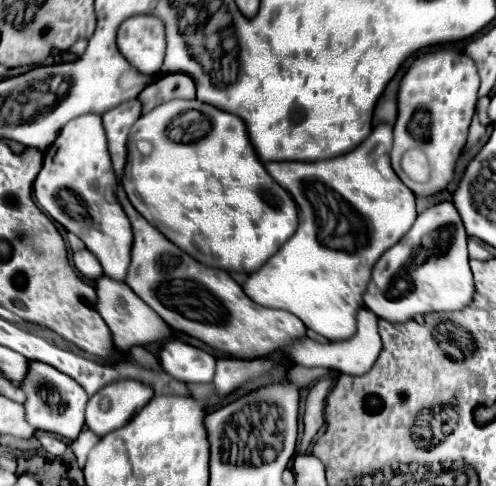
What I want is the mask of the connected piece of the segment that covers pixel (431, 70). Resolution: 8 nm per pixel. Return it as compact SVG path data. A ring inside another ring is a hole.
M434 49L420 55L408 73L400 81L398 91L398 119L394 125L394 147L392 147L392 167L402 183L416 197L430 197L448 187L454 177L456 159L466 145L468 125L474 115L478 99L480 77L476 65L470 57L458 49ZM408 149L420 149L430 161L430 181L420 185L410 181L402 169L400 159Z

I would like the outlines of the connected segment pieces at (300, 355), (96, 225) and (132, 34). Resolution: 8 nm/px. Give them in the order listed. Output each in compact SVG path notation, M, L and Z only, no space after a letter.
M362 307L356 315L357 331L354 337L344 341L326 341L326 343L318 343L310 337L298 339L296 343L288 343L288 347L284 347L284 355L294 363L294 365L302 365L302 367L326 367L326 369L336 369L342 374L352 376L361 376L368 373L374 365L374 361L380 355L380 335L378 333L378 318L376 315Z
M86 113L68 121L52 147L44 151L42 169L34 181L34 197L50 219L84 241L86 249L100 261L106 277L124 283L130 263L132 227L122 205L114 197L114 183L116 177L102 119L96 113Z
M136 15L126 19L116 35L124 59L140 73L154 75L160 71L166 53L166 33L162 19L154 15Z

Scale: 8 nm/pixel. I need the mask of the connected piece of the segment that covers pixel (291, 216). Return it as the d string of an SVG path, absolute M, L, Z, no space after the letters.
M176 99L142 115L130 131L122 185L134 209L182 251L208 267L252 273L260 269L296 231L298 209L258 159L244 123L198 99Z

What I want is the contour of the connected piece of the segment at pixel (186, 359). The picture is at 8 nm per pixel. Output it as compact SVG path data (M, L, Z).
M168 341L160 351L164 369L184 383L210 383L214 377L216 358L198 347L182 341Z

